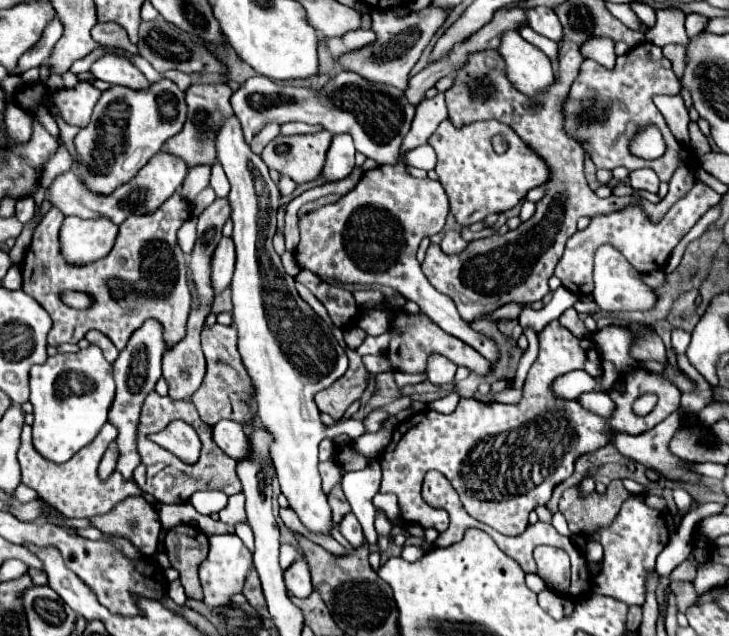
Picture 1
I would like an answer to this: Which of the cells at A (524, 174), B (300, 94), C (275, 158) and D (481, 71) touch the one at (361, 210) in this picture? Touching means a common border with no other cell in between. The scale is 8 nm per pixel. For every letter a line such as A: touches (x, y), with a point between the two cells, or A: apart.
A: touches (446, 195)
B: touches (390, 164)
C: apart
D: touches (461, 317)

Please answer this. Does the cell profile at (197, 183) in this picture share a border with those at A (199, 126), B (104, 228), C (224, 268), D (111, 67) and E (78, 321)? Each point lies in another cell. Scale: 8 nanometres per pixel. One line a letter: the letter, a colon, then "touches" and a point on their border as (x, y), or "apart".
A: touches (201, 164)
B: apart
C: apart
D: apart
E: touches (183, 197)

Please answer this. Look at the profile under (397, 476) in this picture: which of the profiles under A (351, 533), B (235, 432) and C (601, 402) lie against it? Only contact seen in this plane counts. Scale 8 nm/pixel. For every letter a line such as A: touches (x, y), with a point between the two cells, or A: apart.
A: apart
B: apart
C: touches (595, 413)

